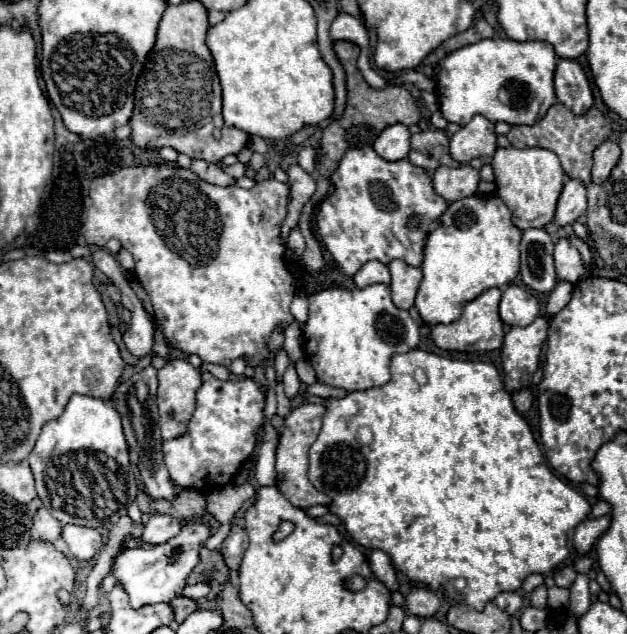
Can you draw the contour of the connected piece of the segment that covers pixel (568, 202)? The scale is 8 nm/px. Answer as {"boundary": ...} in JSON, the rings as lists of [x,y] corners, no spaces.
{"boundary":[[[570,176],[564,178],[564,190],[560,194],[554,222],[558,226],[566,226],[576,222],[586,212],[586,184],[582,180],[574,180]]]}

